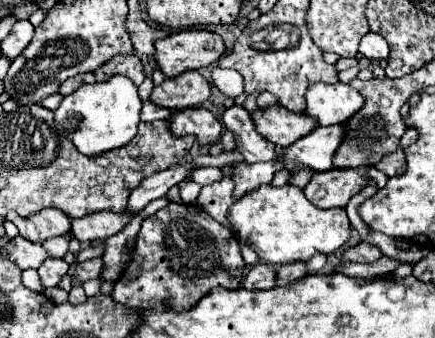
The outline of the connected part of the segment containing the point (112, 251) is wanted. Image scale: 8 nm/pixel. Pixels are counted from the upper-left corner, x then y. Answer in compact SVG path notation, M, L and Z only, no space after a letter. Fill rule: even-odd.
M166 196L161 199L155 199L151 201L151 205L147 205L147 209L139 215L139 217L133 217L123 231L119 231L117 235L113 237L107 237L105 239L105 253L103 253L103 271L101 271L101 281L117 281L123 271L127 269L129 261L131 261L131 249L135 245L135 237L137 237L137 231L141 227L141 221L155 213L157 209L163 209L167 207L171 201Z

